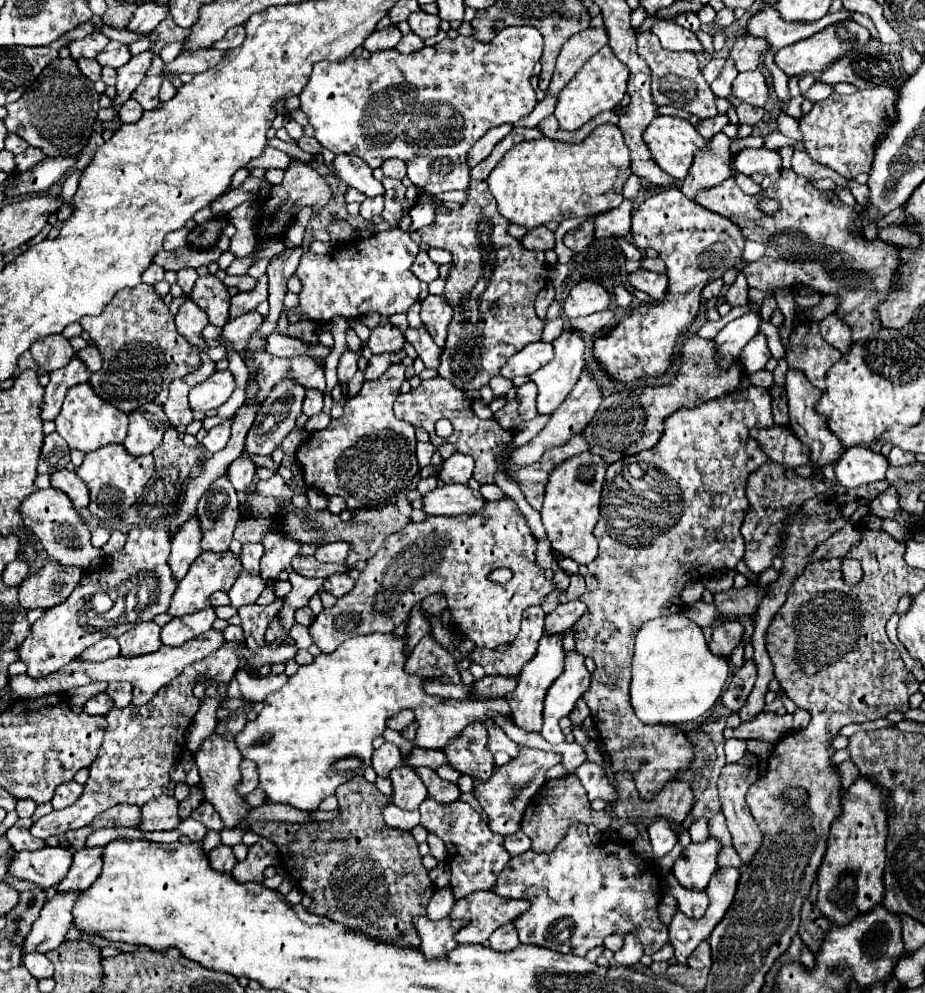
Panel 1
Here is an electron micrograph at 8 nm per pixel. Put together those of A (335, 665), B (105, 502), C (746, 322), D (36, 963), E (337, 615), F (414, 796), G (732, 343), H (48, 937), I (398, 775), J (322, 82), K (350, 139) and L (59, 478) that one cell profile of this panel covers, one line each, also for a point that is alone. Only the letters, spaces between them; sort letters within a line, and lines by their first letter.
A
B
C G
D
E
F I
H
J K
L

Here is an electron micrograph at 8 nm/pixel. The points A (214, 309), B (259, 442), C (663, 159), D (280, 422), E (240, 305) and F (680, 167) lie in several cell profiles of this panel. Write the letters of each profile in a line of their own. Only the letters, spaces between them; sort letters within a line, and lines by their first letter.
A
B D
C F
E

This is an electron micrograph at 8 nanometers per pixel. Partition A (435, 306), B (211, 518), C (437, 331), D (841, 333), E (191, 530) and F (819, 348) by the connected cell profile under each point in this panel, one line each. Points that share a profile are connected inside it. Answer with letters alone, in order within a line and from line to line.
A C
B
D
E
F

